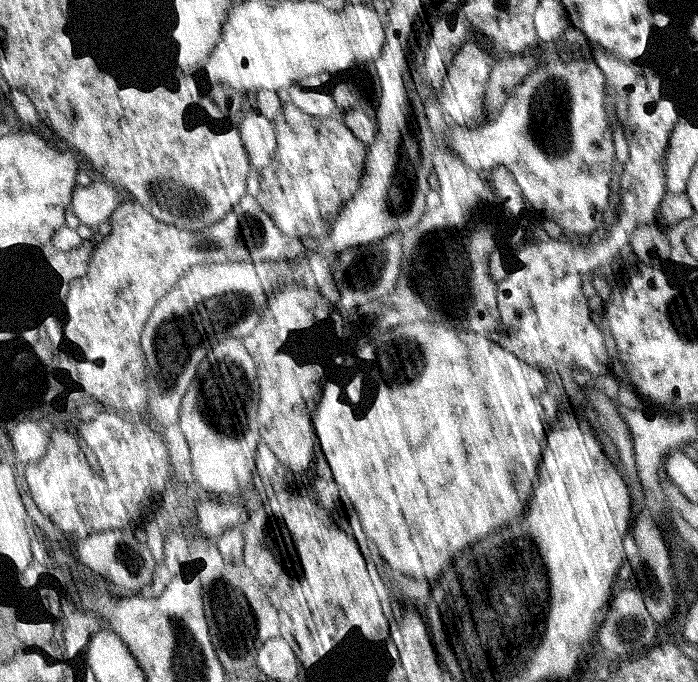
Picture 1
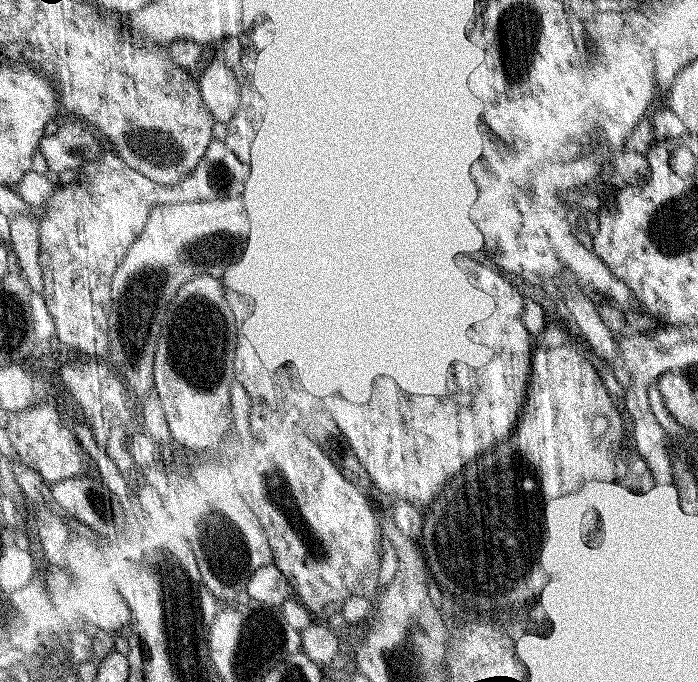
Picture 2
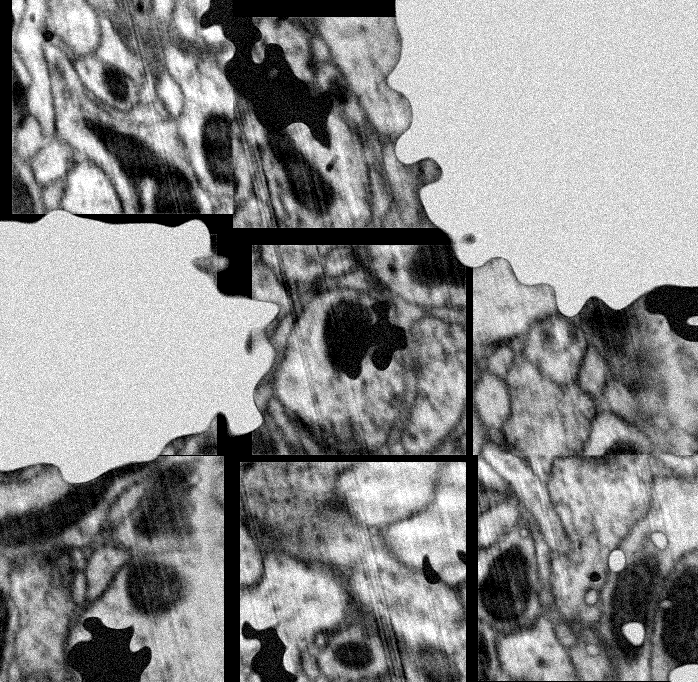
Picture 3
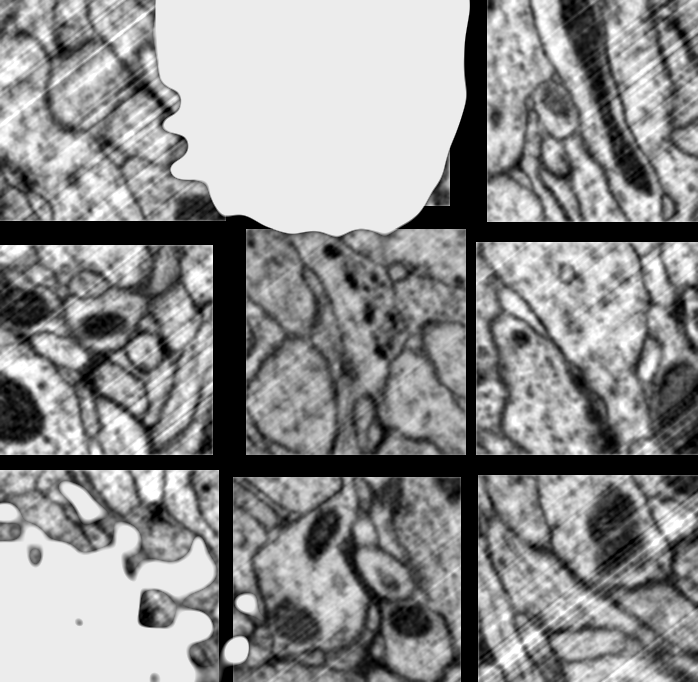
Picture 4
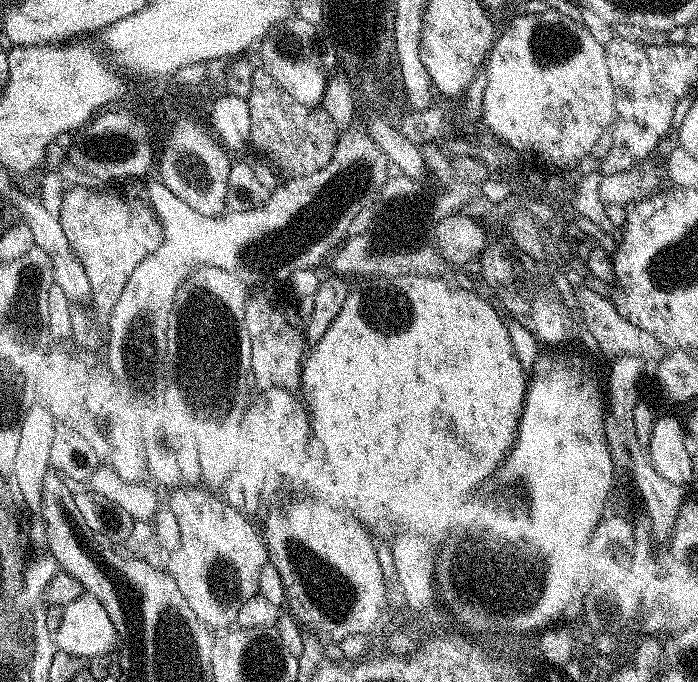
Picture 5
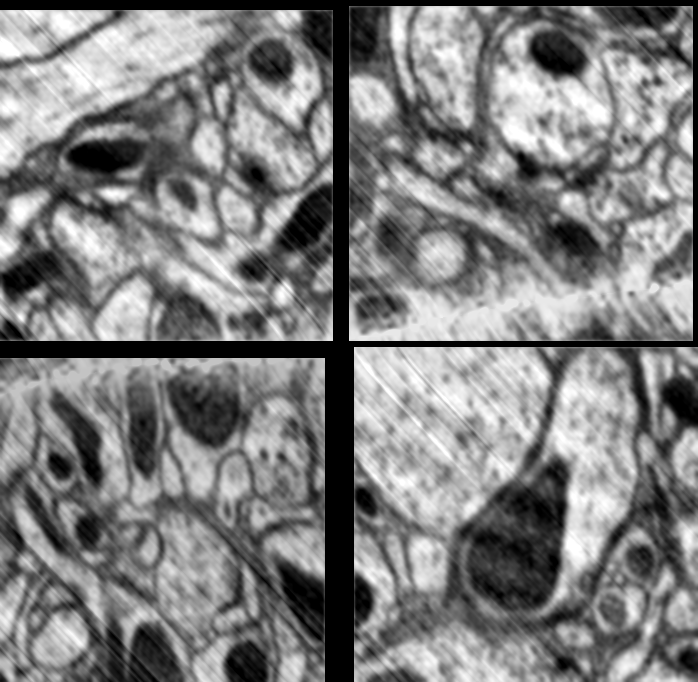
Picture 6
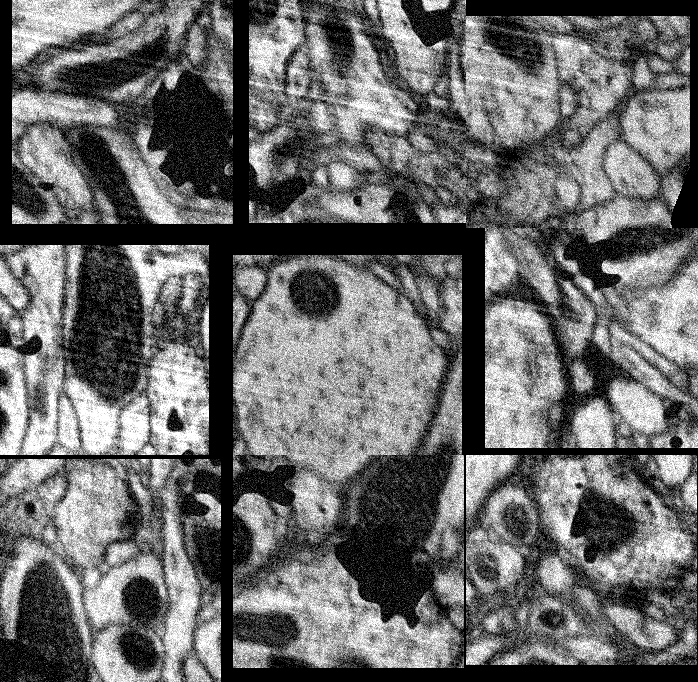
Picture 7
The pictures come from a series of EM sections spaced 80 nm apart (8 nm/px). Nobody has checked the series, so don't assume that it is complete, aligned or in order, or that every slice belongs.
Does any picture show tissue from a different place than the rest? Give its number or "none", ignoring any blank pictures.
4

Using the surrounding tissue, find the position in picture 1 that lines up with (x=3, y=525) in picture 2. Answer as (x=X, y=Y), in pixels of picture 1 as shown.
(x=30, y=577)

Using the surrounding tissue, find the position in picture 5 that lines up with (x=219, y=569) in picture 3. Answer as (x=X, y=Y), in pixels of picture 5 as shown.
(x=454, y=312)

